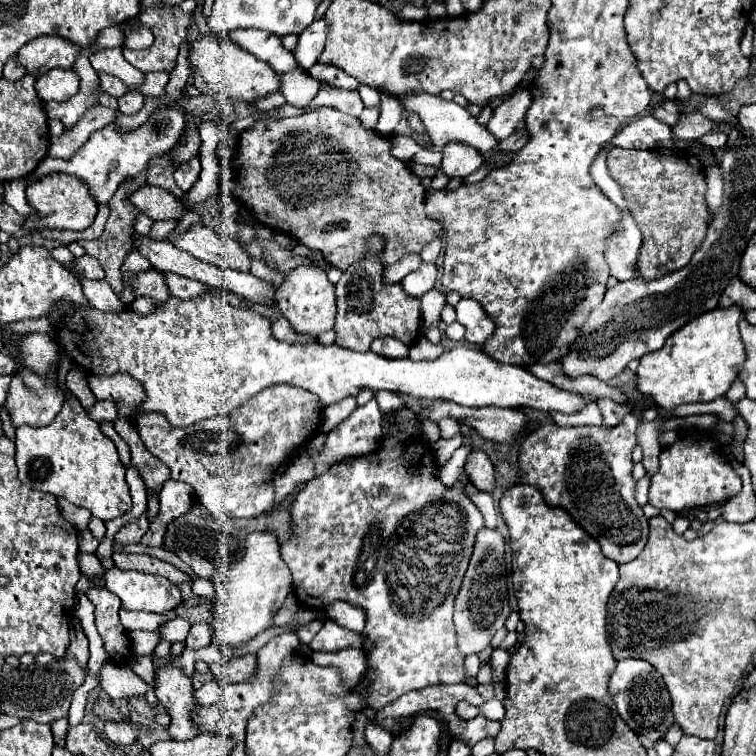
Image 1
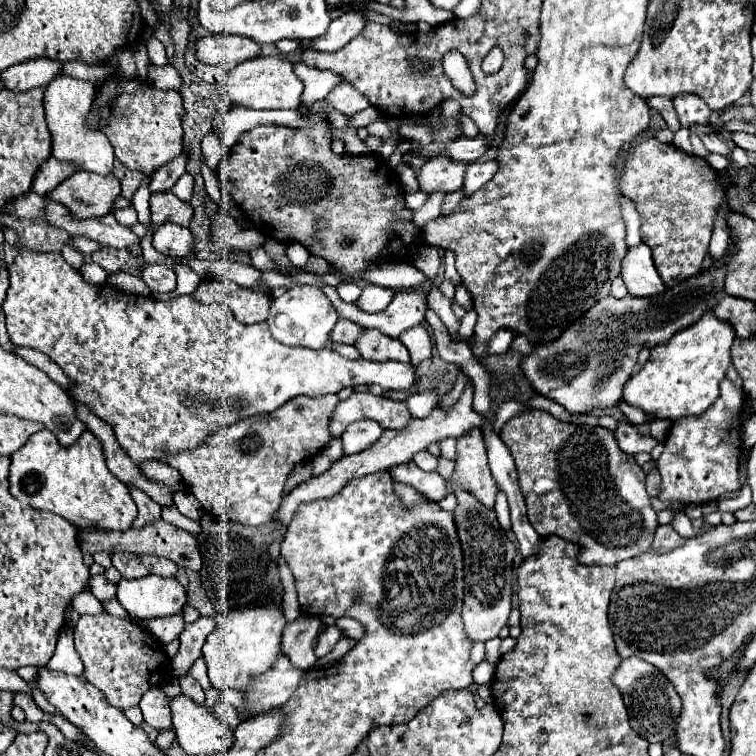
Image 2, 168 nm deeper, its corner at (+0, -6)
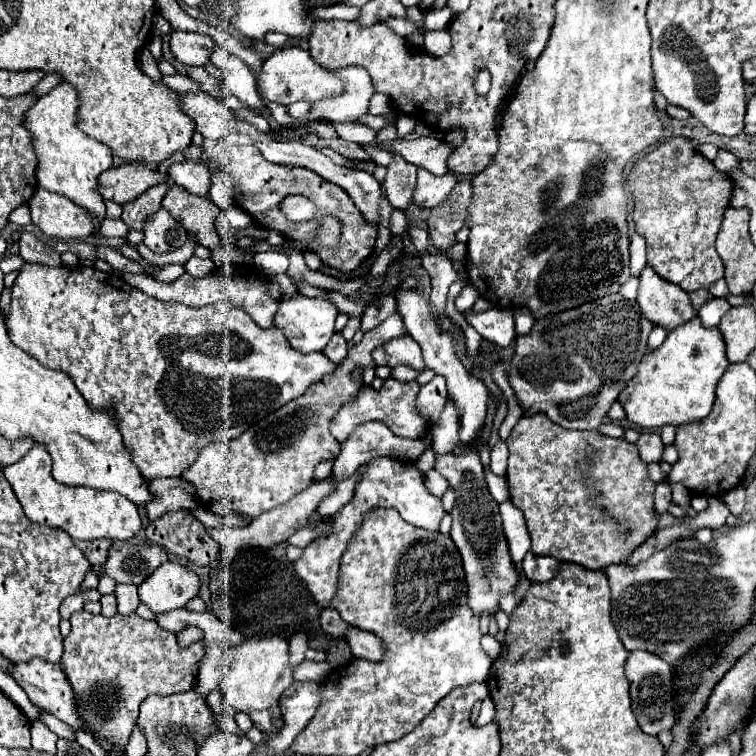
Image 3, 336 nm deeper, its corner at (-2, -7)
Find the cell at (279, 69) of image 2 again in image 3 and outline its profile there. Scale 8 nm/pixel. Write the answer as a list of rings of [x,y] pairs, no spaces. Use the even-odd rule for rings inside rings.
[[[292,46],[292,48],[276,50],[264,62],[260,78],[258,78],[258,90],[268,100],[274,100],[274,102],[280,102],[280,104],[288,106],[288,104],[298,102],[298,100],[316,102],[316,100],[324,100],[324,98],[336,98],[344,92],[344,80],[340,80],[334,70],[328,70],[328,68],[320,66],[310,56],[308,50]]]

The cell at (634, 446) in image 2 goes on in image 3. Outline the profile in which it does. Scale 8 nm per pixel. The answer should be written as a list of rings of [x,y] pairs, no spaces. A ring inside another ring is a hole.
[[[650,432],[640,434],[636,446],[638,446],[638,452],[640,452],[640,456],[642,456],[642,460],[644,460],[646,464],[650,464],[650,462],[660,462],[660,460],[662,460],[664,444],[662,444],[662,438],[660,438],[658,434],[650,434]]]

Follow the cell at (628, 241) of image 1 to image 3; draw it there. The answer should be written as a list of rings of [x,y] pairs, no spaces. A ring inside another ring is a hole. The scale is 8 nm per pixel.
[[[646,266],[640,276],[636,300],[642,314],[666,330],[674,330],[696,316],[688,292],[670,284],[668,280],[662,280],[650,266]]]

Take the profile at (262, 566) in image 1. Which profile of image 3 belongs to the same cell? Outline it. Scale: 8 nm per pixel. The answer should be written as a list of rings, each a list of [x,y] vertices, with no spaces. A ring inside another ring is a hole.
[[[278,636],[246,638],[242,646],[230,648],[228,652],[232,652],[232,658],[228,664],[228,674],[222,682],[224,702],[240,712],[246,712],[262,734],[276,734],[284,726],[278,700],[282,692],[294,682],[292,664],[288,662],[288,642]]]

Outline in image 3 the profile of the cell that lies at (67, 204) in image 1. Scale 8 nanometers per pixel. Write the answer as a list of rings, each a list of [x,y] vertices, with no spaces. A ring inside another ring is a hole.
[[[134,162],[106,170],[100,176],[100,192],[104,200],[126,204],[160,182],[170,182],[170,176]]]

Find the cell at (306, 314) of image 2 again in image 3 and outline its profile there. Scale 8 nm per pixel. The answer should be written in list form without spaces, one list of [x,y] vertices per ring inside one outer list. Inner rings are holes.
[[[298,294],[298,296],[292,296],[292,298],[280,302],[280,306],[274,314],[274,326],[284,332],[284,336],[288,338],[288,342],[294,350],[308,354],[308,352],[320,352],[328,344],[328,340],[334,334],[336,316],[338,316],[338,308],[332,302]]]

